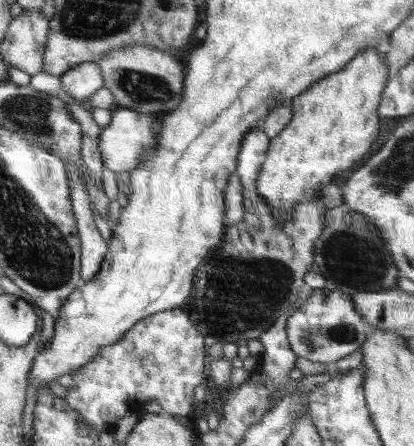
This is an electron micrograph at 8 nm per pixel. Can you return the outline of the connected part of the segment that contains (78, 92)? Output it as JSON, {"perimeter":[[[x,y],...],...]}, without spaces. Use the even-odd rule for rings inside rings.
{"perimeter":[[[92,62],[75,65],[59,78],[62,89],[74,99],[83,101],[92,97],[99,88],[103,88],[103,78],[99,66]]]}

